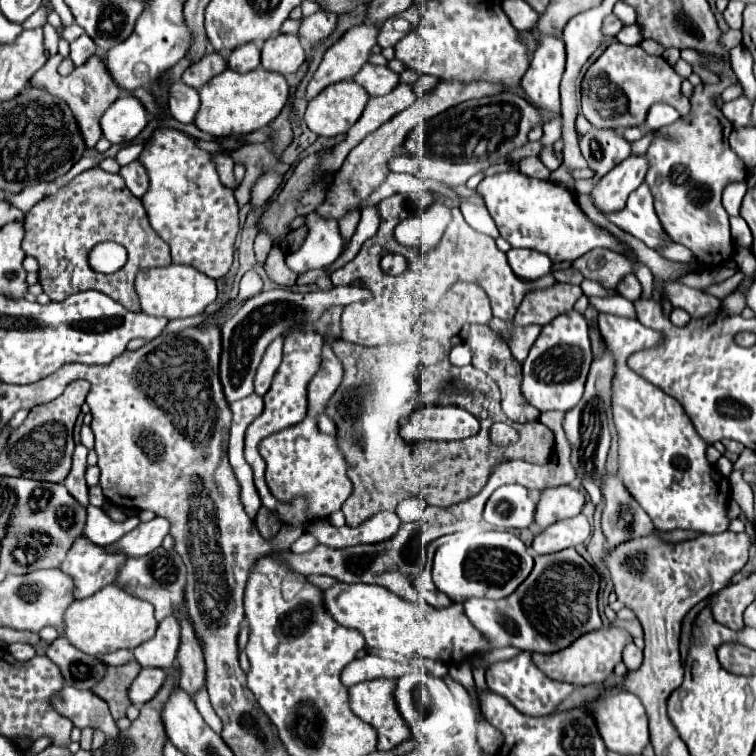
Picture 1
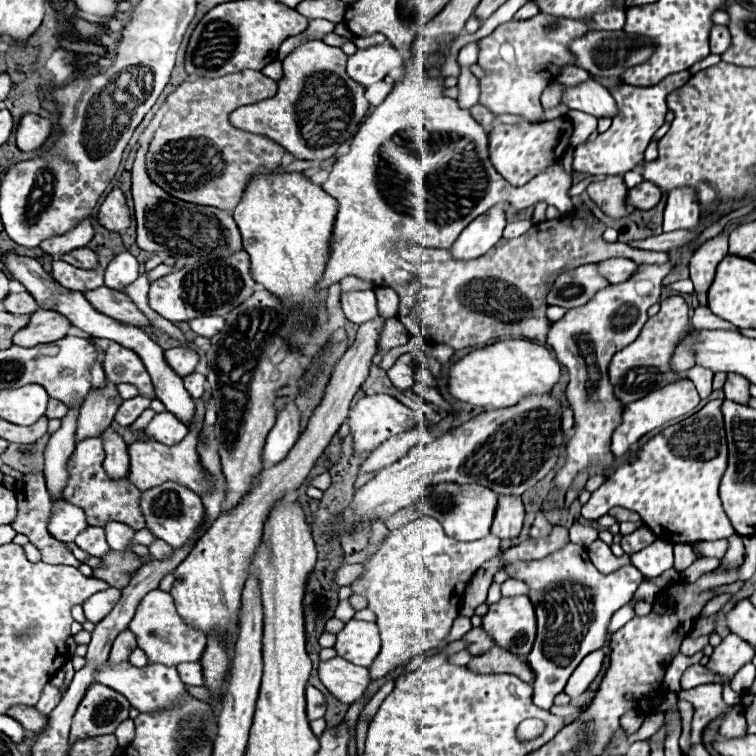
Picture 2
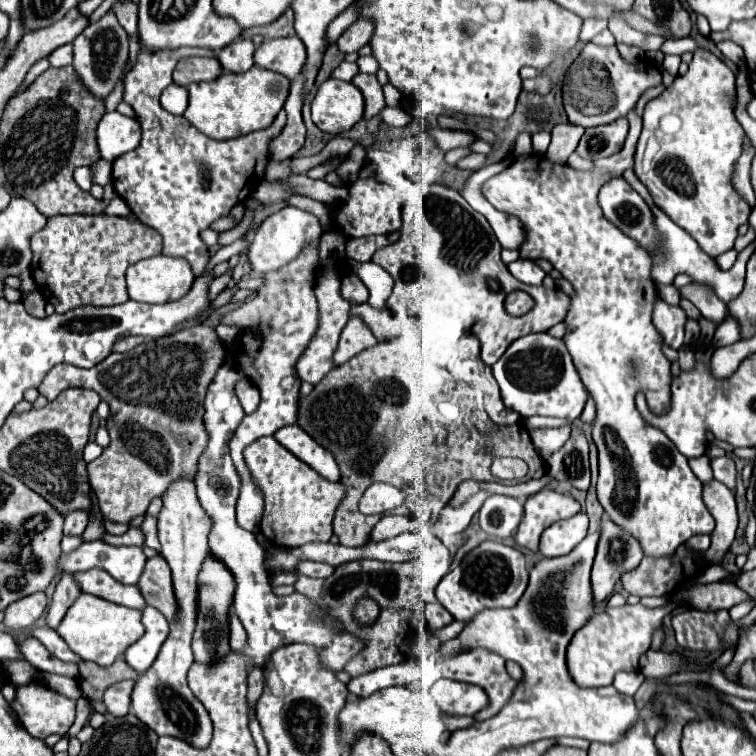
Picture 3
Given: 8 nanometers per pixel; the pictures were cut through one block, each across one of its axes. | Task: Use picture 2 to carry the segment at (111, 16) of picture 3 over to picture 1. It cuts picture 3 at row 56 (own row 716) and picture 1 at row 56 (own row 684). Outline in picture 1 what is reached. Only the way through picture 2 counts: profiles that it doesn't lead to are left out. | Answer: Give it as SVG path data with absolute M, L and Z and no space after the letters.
M96 52L94 56L90 56L90 60L78 68L72 70L70 76L58 76L56 68L58 68L58 56L52 56L46 66L42 70L38 70L34 76L32 76L32 84L34 86L44 86L46 92L50 92L52 96L58 96L62 100L66 100L66 104L70 106L70 110L74 112L80 128L82 128L82 138L86 140L86 146L88 148L94 148L96 142L100 140L102 136L102 130L100 130L100 118L102 114L110 108L112 102L116 102L120 96L122 96L122 90L118 88L118 84L114 82L114 78L110 76L110 72L106 70L106 64L104 64L104 54L102 52Z

